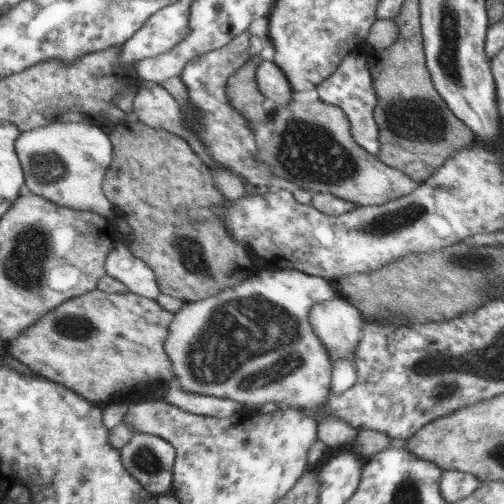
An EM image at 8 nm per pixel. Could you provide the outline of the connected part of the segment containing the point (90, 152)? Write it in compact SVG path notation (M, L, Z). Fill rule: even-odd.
M48 123L21 131L15 144L24 168L25 183L34 195L74 211L108 213L104 182L113 160L112 137L89 123Z

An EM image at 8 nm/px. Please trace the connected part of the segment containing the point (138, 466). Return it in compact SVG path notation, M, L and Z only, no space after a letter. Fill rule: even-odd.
M137 432L120 449L126 470L146 489L158 495L173 494L172 471L175 450L161 438Z

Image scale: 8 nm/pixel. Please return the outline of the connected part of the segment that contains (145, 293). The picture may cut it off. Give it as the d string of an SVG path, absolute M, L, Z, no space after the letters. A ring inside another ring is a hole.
M117 242L115 247L109 250L108 262L105 264L105 269L108 275L124 282L127 289L130 289L134 295L156 301L161 294L157 282L155 281L155 274L150 270L150 267L143 260L136 258L128 246L122 242Z

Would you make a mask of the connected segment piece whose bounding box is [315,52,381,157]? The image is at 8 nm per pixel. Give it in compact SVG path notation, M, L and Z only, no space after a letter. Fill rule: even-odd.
M356 52L348 56L329 76L324 83L320 83L315 89L320 100L334 106L339 106L349 117L352 125L352 135L366 152L375 157L381 150L380 126L376 121L377 93L370 80L368 60L364 52Z

